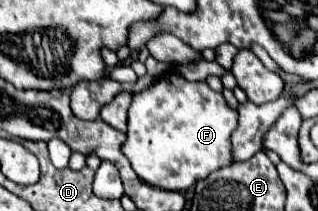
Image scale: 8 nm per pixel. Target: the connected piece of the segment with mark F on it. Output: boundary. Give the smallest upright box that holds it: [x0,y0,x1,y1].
[121,76,237,190]

